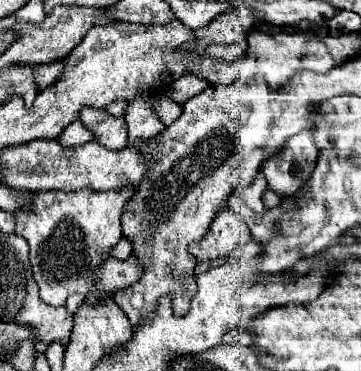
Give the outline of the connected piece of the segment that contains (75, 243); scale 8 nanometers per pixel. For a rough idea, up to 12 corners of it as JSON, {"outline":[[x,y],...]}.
{"outline":[[135,189],[39,191],[17,235],[41,299],[87,295]]}

